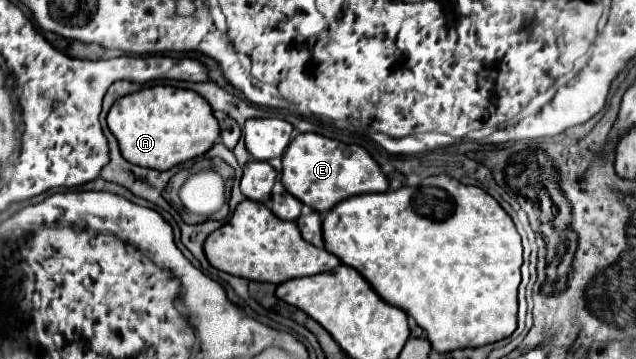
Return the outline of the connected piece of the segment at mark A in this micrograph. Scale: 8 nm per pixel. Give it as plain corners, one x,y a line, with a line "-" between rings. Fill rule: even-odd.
170,85
144,87
116,101
108,113
108,127
118,139
126,161
158,171
168,171
178,163
206,153
220,135
210,105
198,93

